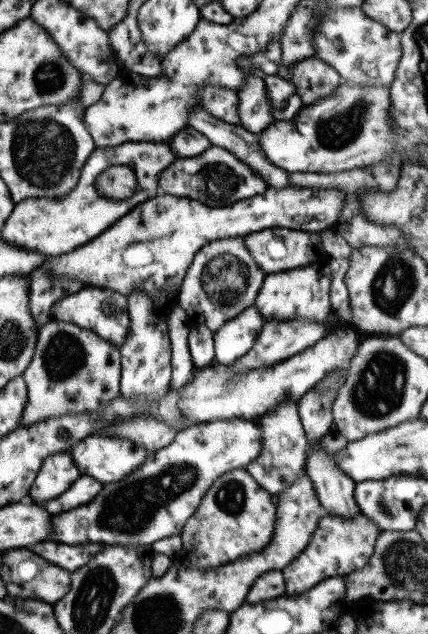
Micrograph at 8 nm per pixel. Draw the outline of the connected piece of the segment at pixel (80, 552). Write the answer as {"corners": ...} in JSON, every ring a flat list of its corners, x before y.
{"corners":[[41,542,31,544,28,551,43,556,43,559,51,564,73,573,87,565,87,562,97,555,97,552,100,552,102,548,103,546,98,543,69,545,59,542]]}

